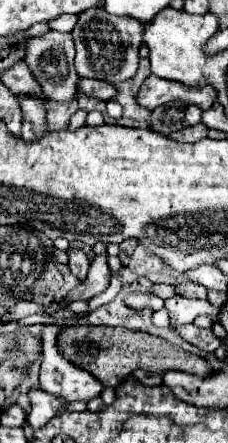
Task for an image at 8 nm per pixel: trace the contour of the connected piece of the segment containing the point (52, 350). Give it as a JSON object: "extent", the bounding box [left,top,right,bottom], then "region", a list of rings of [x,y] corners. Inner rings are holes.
{"extent":[39,324,103,402],"region":[[[49,324],[43,330],[43,360],[41,360],[41,376],[39,386],[41,390],[61,396],[65,402],[75,400],[93,400],[101,394],[103,384],[87,370],[81,370],[67,362],[57,346],[59,326]]]}

